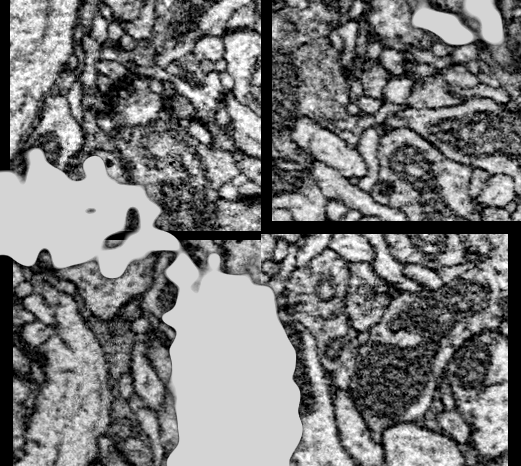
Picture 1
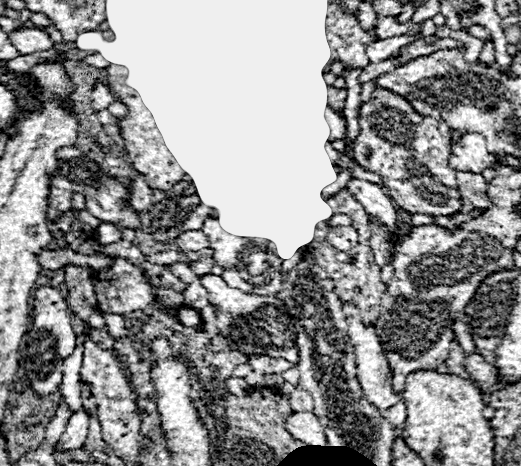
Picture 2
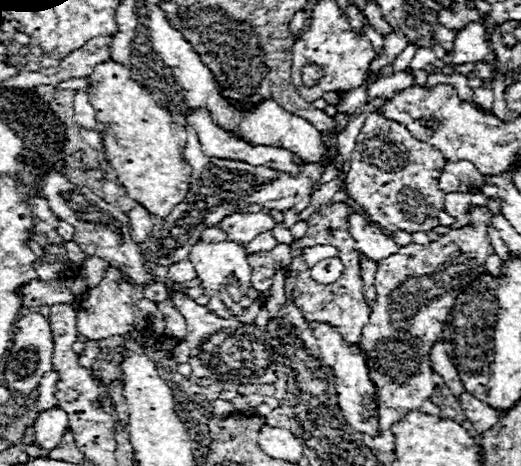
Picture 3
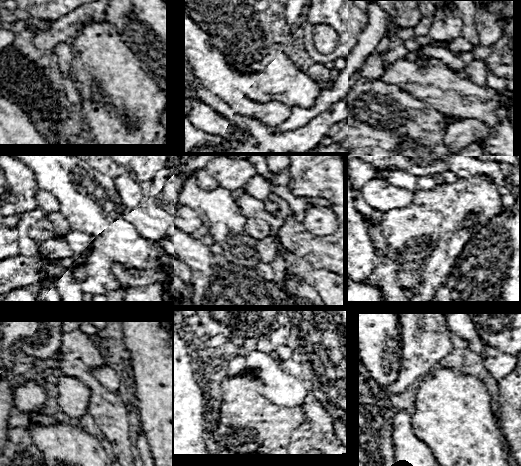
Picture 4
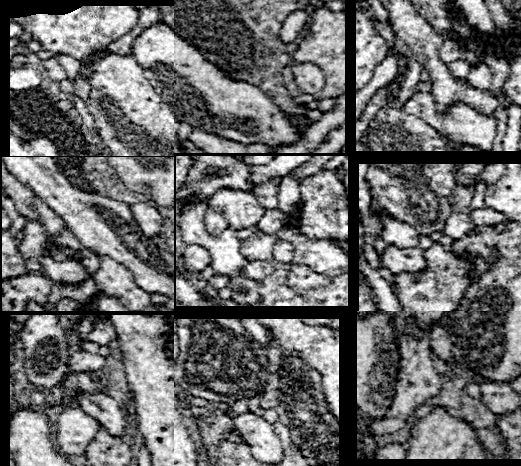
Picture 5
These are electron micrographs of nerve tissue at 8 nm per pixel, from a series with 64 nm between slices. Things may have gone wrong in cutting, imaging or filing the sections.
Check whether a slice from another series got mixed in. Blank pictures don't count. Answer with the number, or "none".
none

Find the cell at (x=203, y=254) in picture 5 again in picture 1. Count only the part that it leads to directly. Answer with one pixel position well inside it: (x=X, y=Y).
(x=211, y=48)

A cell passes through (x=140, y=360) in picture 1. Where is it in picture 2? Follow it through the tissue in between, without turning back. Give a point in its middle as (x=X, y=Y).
(x=118, y=109)

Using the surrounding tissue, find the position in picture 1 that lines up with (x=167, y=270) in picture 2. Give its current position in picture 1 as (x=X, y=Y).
(x=182, y=80)

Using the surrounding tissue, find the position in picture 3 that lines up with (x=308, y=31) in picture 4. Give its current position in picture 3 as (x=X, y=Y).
(x=294, y=70)

